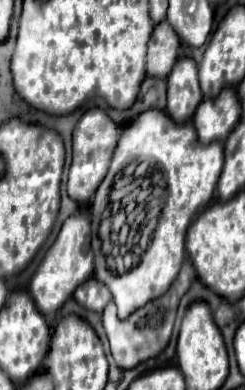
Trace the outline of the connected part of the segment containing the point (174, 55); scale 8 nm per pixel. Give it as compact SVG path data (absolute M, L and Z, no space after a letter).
M162 20L162 24L156 24L148 42L146 72L156 78L166 78L166 72L170 72L174 60L178 60L178 48L180 38L174 28L170 28L166 20Z

